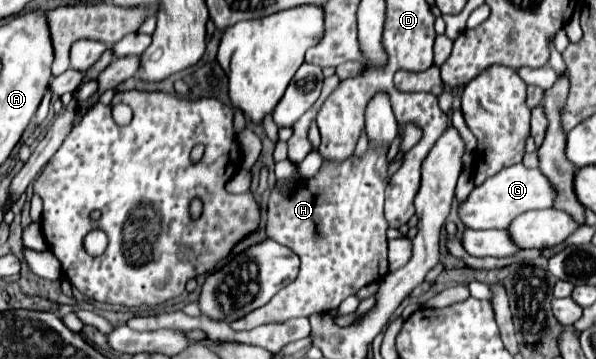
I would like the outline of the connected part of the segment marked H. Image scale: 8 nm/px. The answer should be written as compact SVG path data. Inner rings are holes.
M337 75L327 77L321 97L317 99L317 103L293 125L293 135L287 141L289 143L289 161L295 165L295 173L289 179L279 179L275 183L275 187L271 189L269 195L269 203L267 203L267 237L279 241L281 245L287 245L289 249L293 249L299 259L301 259L301 267L299 267L299 275L297 279L287 285L285 289L281 289L267 305L251 311L247 317L241 317L239 321L231 323L233 331L251 331L255 327L261 325L269 325L269 323L285 323L289 319L295 317L303 317L303 315L313 315L313 313L329 313L333 309L339 307L339 303L343 299L347 299L349 295L355 295L361 287L381 281L387 271L387 221L383 217L383 195L385 195L385 187L389 183L389 161L387 161L387 151L389 147L371 147L361 155L351 155L345 161L337 163L331 159L323 159L321 169L317 171L317 175L313 177L303 177L299 167L303 163L303 159L315 151L315 147L309 141L309 127L313 123L313 119L319 113L319 107L325 103L325 99L337 89L337 85L341 83L341 79Z

